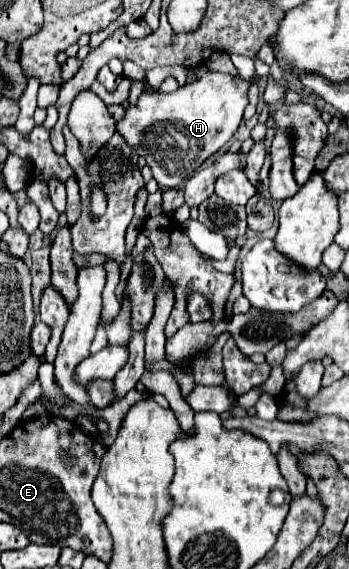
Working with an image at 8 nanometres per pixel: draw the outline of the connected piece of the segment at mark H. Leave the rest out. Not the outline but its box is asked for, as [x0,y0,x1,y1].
[117,68,259,190]

